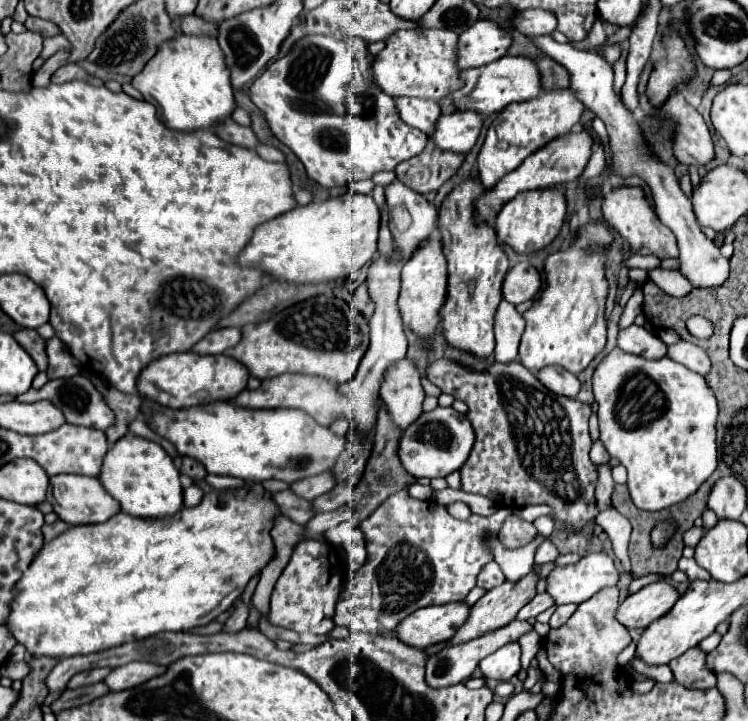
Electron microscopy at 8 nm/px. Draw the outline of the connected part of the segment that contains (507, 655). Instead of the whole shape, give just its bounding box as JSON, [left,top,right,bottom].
[479,641,521,681]

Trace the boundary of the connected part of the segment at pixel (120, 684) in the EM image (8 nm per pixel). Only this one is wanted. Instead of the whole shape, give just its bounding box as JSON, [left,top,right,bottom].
[105,661,167,691]

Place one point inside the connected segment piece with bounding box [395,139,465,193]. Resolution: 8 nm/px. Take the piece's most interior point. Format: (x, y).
(433, 166)

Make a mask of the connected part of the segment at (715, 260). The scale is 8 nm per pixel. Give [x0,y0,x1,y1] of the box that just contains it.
[533,35,729,287]

